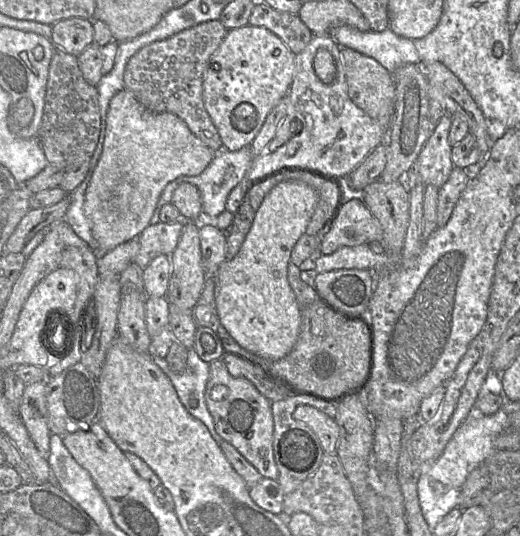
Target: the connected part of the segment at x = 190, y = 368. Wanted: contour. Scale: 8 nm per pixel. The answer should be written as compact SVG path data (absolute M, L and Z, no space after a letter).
M194 347L187 350L187 366L183 372L172 371L165 358L151 356L155 364L168 376L182 405L194 418L204 423L211 437L220 446L223 439L215 430L213 418L205 401L209 363L198 356Z

